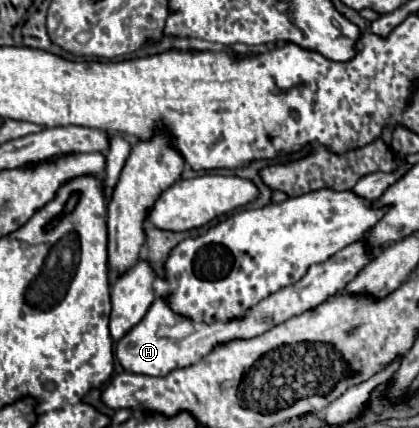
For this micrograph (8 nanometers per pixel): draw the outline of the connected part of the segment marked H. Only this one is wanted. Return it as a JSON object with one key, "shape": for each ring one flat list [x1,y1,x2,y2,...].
{"shape":[[360,239,360,241,340,249,328,261,324,261,320,265,312,265,308,269,308,273,300,281,296,281,296,283,292,283,292,285,288,285,288,287,268,295,256,307,246,309,242,317,220,319,220,321,210,323,210,325,208,323,194,325,196,331,192,335,184,337,182,341,176,341,176,339,164,335,164,333,168,333,170,327,174,327,182,319,182,315,172,311,172,307,170,307,166,297,156,297,154,303,150,305,148,313,144,315,144,319,138,325,134,325,116,343,116,357,118,357,120,365,126,371,142,373,142,375,152,375,152,377,164,377,164,375,168,375,174,369,184,369,188,365,194,365,196,361,200,361,200,357,206,357,218,345,224,345,224,343,236,341,236,339,252,339,252,337,256,337,260,333,266,333,272,327,288,321,290,317,296,317,300,313,316,309,328,297,334,297,336,293,340,293,344,289,344,285,348,285,374,257,376,257,376,253,370,253,368,241]]}

